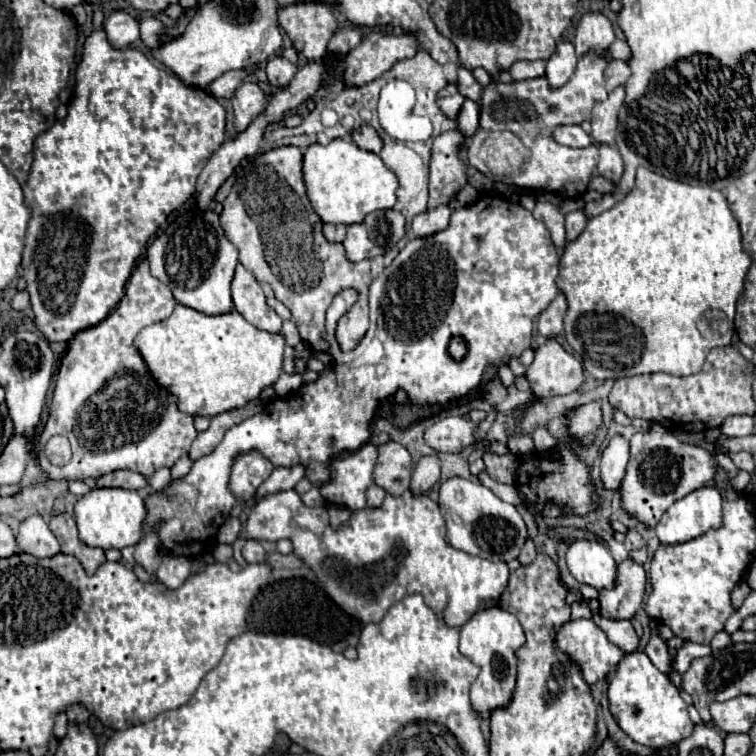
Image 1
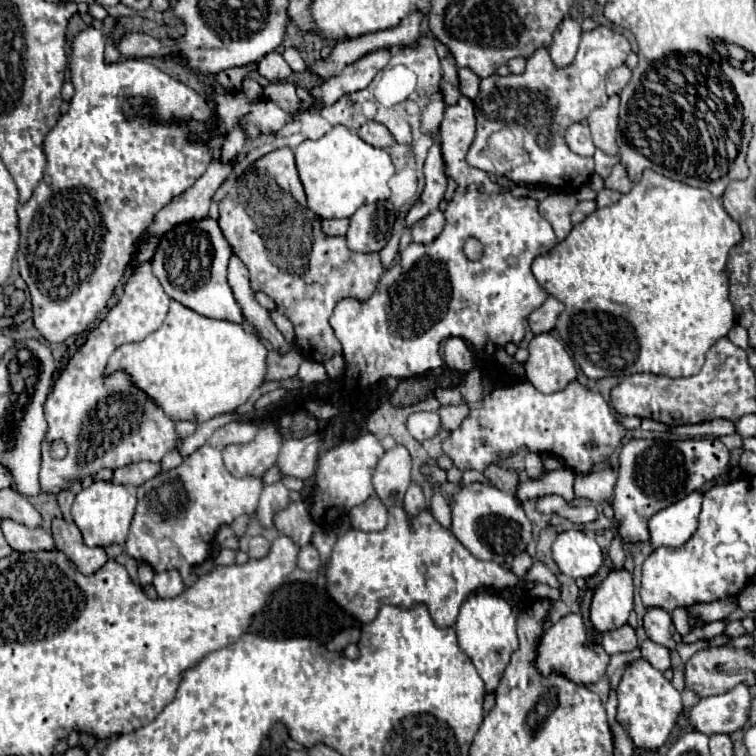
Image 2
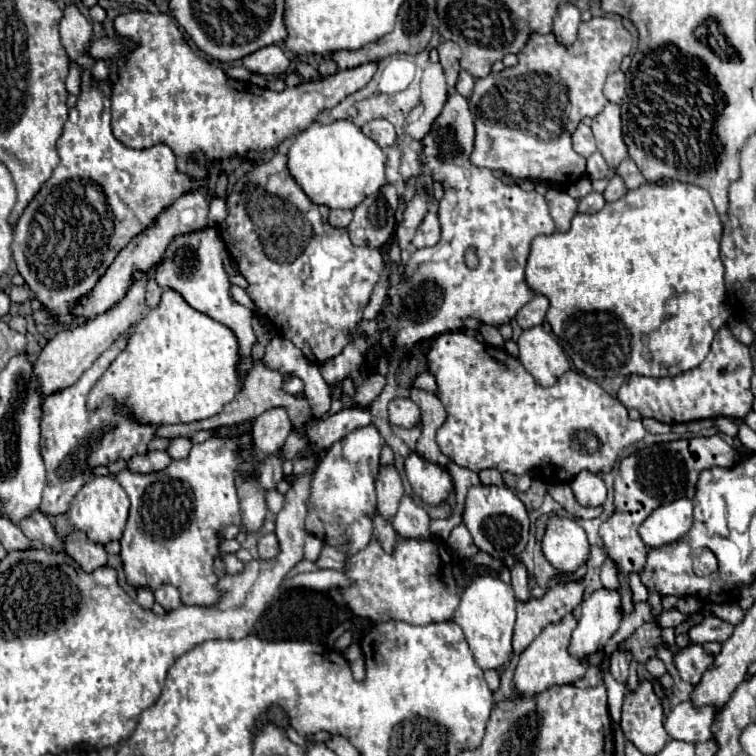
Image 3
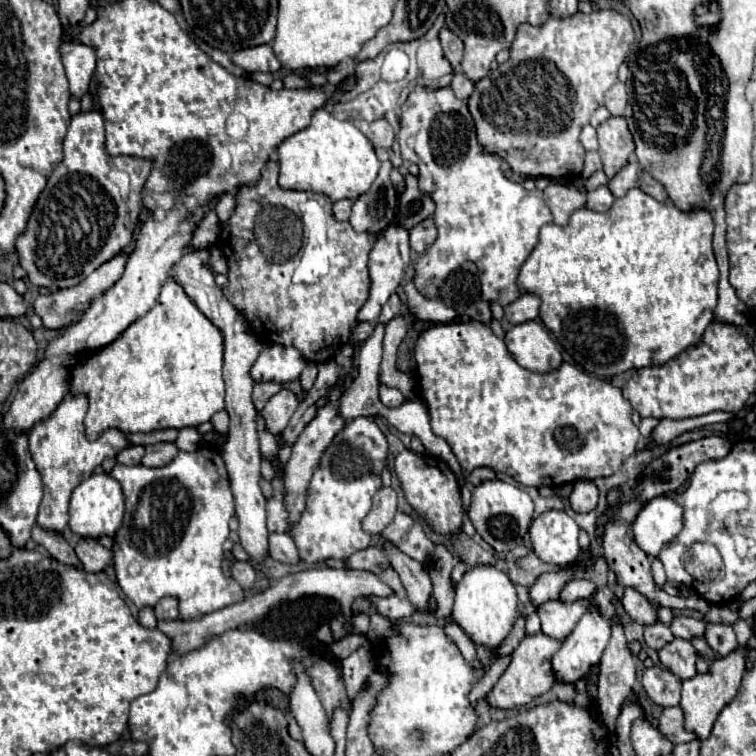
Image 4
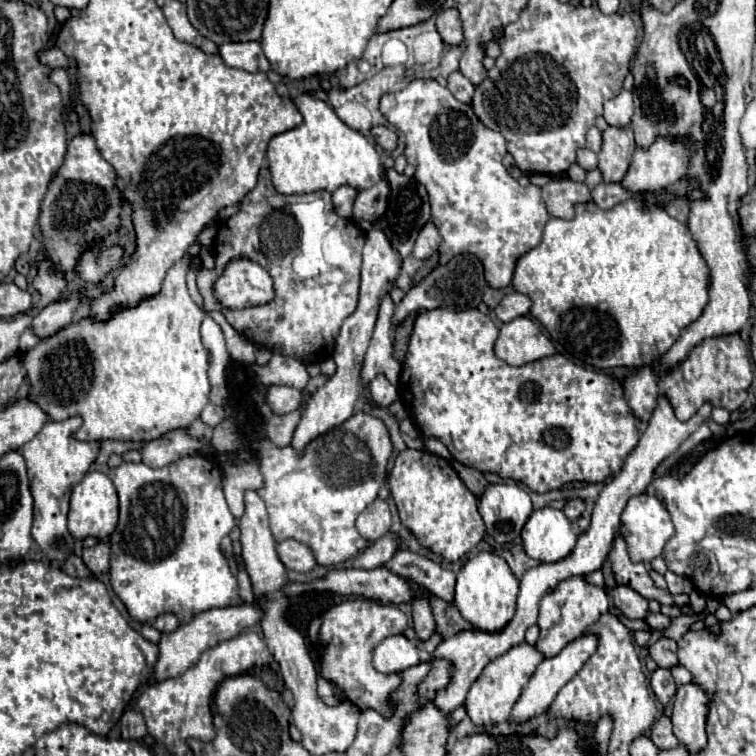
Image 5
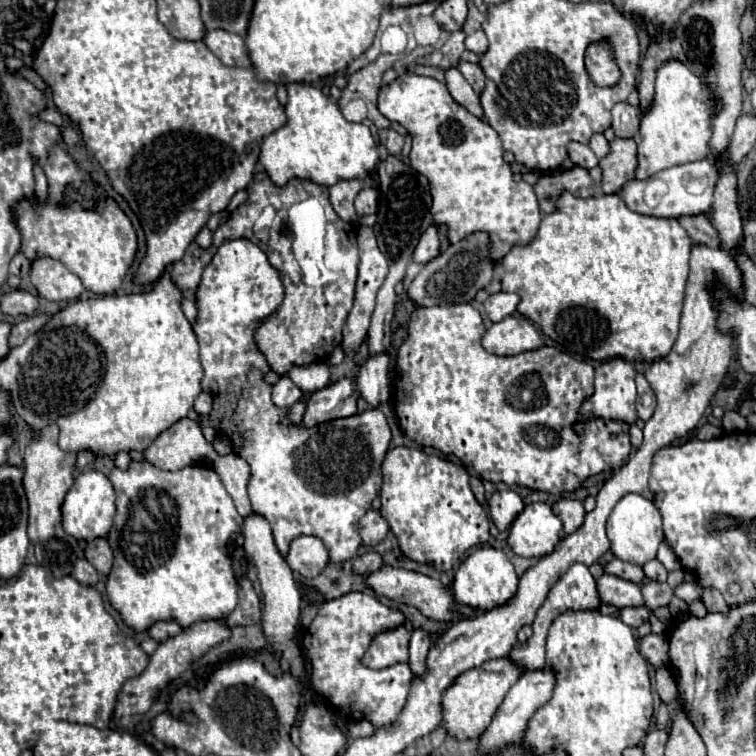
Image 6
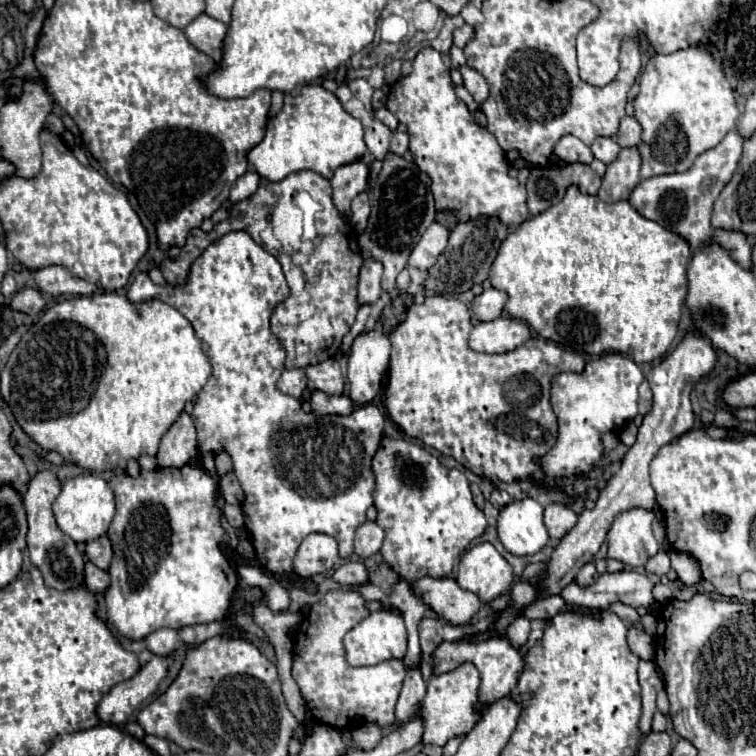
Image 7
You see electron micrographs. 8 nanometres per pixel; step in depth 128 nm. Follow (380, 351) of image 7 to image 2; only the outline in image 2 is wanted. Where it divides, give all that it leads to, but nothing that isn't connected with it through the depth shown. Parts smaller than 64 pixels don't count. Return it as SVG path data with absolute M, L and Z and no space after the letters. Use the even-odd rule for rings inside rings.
M416 412L408 418L408 430L416 440L430 440L442 434L442 420L432 412Z

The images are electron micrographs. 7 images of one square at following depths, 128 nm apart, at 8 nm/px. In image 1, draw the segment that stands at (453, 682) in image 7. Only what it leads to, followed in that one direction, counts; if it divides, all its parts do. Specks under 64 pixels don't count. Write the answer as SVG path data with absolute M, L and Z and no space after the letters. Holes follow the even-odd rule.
M570 620L564 624L558 630L556 646L576 660L588 684L606 678L624 658L624 652L608 642L606 632L594 620Z

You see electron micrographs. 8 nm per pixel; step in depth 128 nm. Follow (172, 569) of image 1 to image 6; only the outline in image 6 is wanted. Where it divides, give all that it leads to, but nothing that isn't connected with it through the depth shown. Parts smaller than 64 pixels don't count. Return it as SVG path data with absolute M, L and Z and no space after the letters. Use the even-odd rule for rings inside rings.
M160 620L160 622L156 622L156 624L148 630L148 634L150 634L156 642L162 642L162 640L166 640L166 638L170 638L170 636L176 636L180 630L182 630L182 628L180 628L174 620Z

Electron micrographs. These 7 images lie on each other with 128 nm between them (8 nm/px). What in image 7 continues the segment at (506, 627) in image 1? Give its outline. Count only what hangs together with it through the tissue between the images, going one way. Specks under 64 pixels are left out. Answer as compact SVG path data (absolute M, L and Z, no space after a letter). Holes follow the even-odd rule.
M484 542L472 546L462 556L456 582L460 588L476 592L476 596L486 604L510 590L514 574L512 566L500 556L500 552L492 544Z

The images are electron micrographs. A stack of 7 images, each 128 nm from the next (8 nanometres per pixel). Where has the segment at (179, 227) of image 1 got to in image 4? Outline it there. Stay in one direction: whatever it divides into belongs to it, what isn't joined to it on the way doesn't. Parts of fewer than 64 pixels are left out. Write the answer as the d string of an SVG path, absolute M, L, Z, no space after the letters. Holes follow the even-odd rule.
M188 246L184 250L184 256L178 264L172 266L170 276L184 288L184 292L192 298L192 302L200 308L200 312L220 328L224 334L224 382L226 382L226 412L230 414L230 432L228 440L222 446L222 458L228 468L230 476L230 488L236 502L236 516L238 516L238 536L242 548L248 552L252 562L260 562L268 554L268 530L266 530L266 498L260 490L260 464L262 456L258 450L258 432L256 432L256 408L252 404L252 388L254 380L250 376L250 368L256 362L258 354L262 352L264 344L250 332L246 318L240 310L236 310L220 286L216 284L216 274L208 266L212 248L192 248Z

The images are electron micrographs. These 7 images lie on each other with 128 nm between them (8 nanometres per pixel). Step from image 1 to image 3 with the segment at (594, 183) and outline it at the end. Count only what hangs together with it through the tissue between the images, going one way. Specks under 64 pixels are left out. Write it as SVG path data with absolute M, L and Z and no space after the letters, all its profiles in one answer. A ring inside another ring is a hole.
M630 158L622 160L622 164L620 164L614 172L624 180L624 184L626 184L626 188L628 188L628 190L634 190L634 188L638 188L640 184L644 184L644 182L646 182L646 180L644 180L644 176L640 174L640 170L636 168L636 164L634 164Z

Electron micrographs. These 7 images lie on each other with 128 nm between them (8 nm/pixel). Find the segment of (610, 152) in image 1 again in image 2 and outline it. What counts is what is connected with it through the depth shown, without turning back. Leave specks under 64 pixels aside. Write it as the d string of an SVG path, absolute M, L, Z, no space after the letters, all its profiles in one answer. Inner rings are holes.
M596 150L596 154L594 154L594 162L596 162L594 172L600 174L602 178L606 178L606 176L612 172L614 164L618 164L618 156L608 156L608 154Z

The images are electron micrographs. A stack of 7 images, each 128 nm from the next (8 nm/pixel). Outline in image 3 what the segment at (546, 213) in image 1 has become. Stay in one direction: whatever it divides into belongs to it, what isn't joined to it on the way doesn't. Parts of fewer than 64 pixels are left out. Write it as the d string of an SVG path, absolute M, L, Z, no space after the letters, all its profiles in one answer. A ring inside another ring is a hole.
M550 188L546 192L546 202L548 202L548 208L550 208L550 216L552 216L554 224L556 224L556 230L558 232L566 232L570 228L572 216L576 214L578 200L574 200L566 192Z

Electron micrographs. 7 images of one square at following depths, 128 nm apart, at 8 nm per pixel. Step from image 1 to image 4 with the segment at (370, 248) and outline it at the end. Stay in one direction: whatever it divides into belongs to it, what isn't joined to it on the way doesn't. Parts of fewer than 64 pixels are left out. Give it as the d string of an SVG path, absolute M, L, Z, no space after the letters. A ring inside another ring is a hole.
M384 162L372 188L354 200L350 224L356 228L356 232L368 232L376 236L394 220L398 194L390 182L390 170L392 164Z

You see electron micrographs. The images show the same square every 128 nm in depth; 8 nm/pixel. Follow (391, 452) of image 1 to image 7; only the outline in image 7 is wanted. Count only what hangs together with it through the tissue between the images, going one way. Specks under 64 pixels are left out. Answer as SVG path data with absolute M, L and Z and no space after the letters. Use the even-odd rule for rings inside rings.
M366 520L358 530L356 530L356 540L354 540L354 552L360 558L368 558L372 554L376 554L382 546L384 540L384 530L376 524Z

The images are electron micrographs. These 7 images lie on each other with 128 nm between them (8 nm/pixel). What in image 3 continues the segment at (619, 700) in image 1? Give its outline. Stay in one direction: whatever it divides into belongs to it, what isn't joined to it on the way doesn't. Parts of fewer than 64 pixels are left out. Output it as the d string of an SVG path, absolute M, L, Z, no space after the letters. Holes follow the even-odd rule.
M642 680L636 690L626 690L622 706L622 732L624 736L644 754L658 754L670 736L664 730L664 708L662 708L662 686L658 680Z

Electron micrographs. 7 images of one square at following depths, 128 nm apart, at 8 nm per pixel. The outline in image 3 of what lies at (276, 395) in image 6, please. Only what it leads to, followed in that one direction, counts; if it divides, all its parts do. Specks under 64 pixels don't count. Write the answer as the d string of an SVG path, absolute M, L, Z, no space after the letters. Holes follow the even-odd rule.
M272 408L258 416L252 426L252 436L254 436L254 446L258 452L280 452L286 438L292 432L292 422L288 420L288 414L284 408Z

